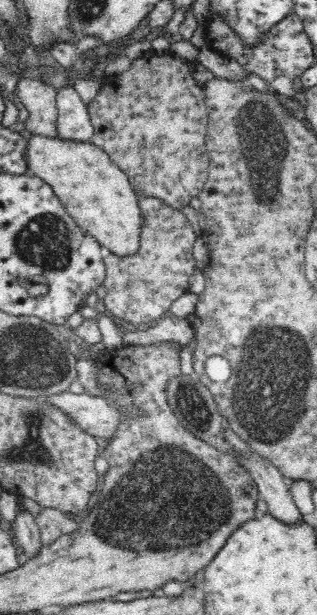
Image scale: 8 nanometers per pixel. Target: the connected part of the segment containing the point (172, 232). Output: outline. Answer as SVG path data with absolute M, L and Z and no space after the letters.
M137 191L136 194L138 194L140 210L142 211L141 248L132 257L105 255L104 285L107 293L104 304L115 318L143 326L151 321L159 320L164 315L168 315L173 302L188 291L189 279L195 271L193 247L197 237L181 210L168 206L159 198L141 197Z

